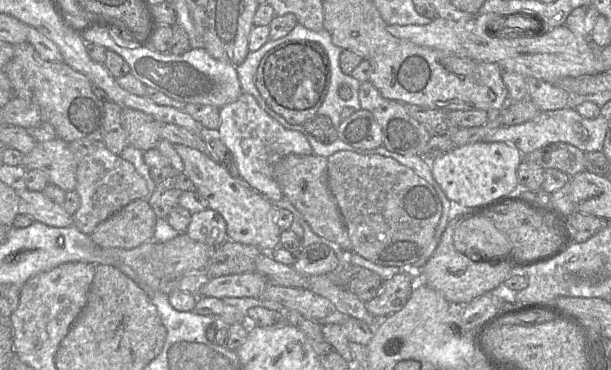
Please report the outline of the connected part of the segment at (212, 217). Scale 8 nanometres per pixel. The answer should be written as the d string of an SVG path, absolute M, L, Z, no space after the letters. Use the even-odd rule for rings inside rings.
M209 208L192 213L191 222L185 233L191 239L211 247L219 247L228 239L224 218Z

